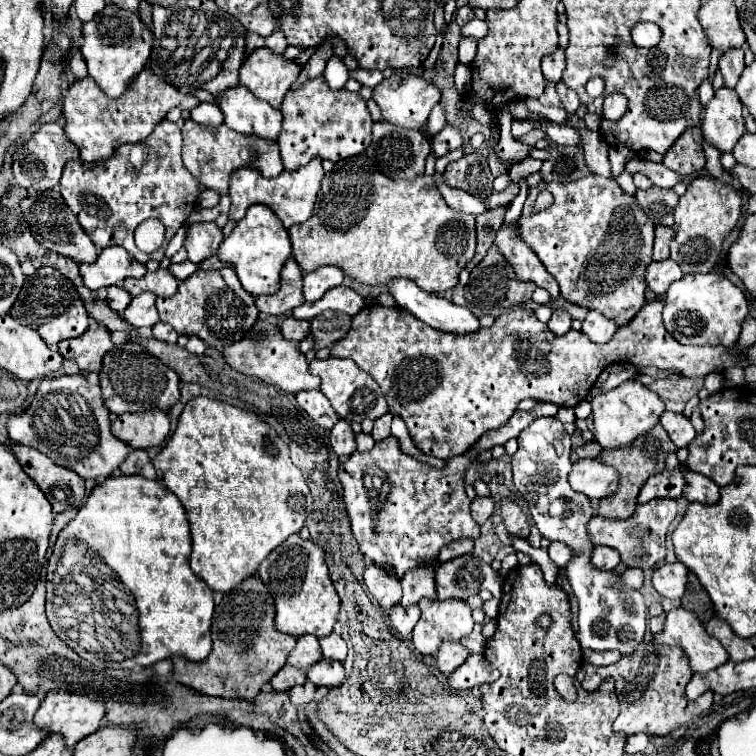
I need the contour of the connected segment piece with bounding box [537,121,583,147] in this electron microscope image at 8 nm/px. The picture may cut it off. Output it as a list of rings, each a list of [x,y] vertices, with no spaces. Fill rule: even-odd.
[[[537,121],[537,127],[541,127],[549,135],[549,139],[555,141],[557,145],[571,145],[571,147],[583,145],[579,131],[573,127],[563,127],[563,125],[557,125],[551,121]]]

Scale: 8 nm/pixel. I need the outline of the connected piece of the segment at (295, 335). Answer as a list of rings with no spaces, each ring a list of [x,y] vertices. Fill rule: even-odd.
[[[287,317],[281,325],[281,335],[289,341],[303,341],[309,335],[309,323],[297,321],[293,317]]]

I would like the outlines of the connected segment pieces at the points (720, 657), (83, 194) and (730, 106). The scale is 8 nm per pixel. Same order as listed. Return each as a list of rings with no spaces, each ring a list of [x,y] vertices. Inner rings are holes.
[[[683,607],[667,613],[661,633],[653,635],[653,643],[681,647],[693,673],[707,673],[729,661],[723,645],[705,633],[693,611]]]
[[[161,121],[145,141],[137,145],[121,145],[121,149],[117,149],[109,161],[85,165],[81,159],[77,159],[65,165],[59,183],[61,195],[75,213],[79,225],[85,229],[85,233],[89,233],[91,241],[99,249],[119,245],[139,263],[163,259],[167,243],[177,229],[185,225],[199,195],[199,181],[183,165],[182,145],[181,129],[171,121]],[[145,219],[159,219],[167,229],[161,249],[149,255],[139,251],[133,241],[135,227]]]
[[[719,89],[703,111],[703,139],[721,153],[731,153],[735,143],[745,133],[741,109],[743,105],[741,101],[737,101],[737,93],[733,89]]]

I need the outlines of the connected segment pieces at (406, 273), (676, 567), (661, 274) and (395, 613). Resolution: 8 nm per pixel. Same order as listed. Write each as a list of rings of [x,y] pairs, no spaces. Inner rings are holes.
[[[365,153],[339,161],[333,171],[325,173],[313,215],[309,221],[293,225],[289,235],[293,257],[305,273],[317,271],[323,265],[337,265],[345,275],[365,285],[389,285],[389,281],[403,277],[415,281],[425,293],[453,289],[461,269],[475,255],[475,217],[449,209],[431,175],[417,177],[417,181],[393,181],[373,169]]]
[[[665,563],[653,571],[651,583],[655,591],[669,599],[681,599],[687,583],[687,567],[683,563]]]
[[[665,259],[665,261],[661,261],[661,263],[653,261],[653,263],[649,265],[647,273],[645,273],[647,287],[649,287],[653,293],[657,293],[657,295],[663,295],[663,293],[669,289],[669,285],[671,285],[673,281],[681,279],[681,277],[683,277],[681,267],[679,267],[675,261],[671,261],[671,259]]]
[[[395,605],[389,611],[389,623],[401,639],[407,639],[411,635],[417,621],[419,621],[419,607],[417,605],[413,605],[409,609],[401,609],[399,605]]]

